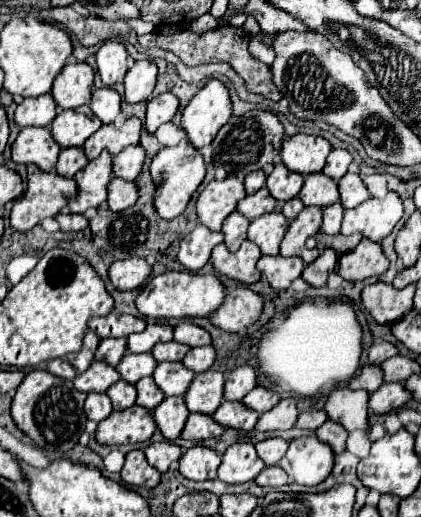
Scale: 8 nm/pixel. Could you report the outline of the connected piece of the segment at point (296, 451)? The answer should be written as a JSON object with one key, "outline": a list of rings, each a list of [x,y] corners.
{"outline":[[[301,436],[289,442],[289,450],[279,466],[289,474],[291,482],[315,486],[329,476],[333,468],[333,450],[329,444],[321,444],[317,436]]]}

